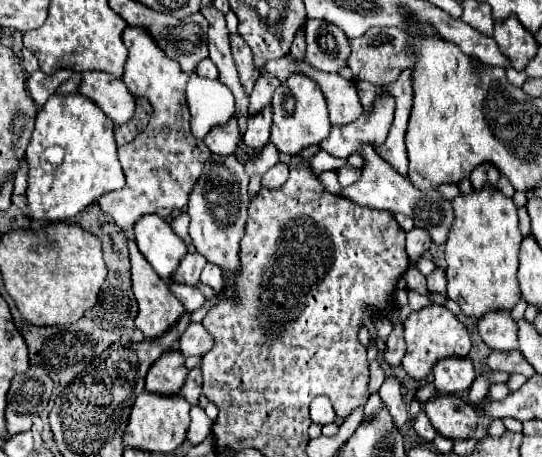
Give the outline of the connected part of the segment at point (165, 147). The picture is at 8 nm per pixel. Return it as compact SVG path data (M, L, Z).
M126 28L124 44L128 48L128 60L124 64L122 80L134 96L144 96L152 104L152 116L158 118L154 120L152 132L148 122L142 134L118 148L118 158L126 176L126 186L122 190L100 196L98 204L106 214L114 218L114 222L124 232L132 232L136 220L144 214L168 218L174 208L184 208L212 152L206 148L206 144L202 144L202 140L196 140L190 134L190 116L184 100L188 74L184 74L178 62L170 60L156 46L156 42L148 36L144 28Z

